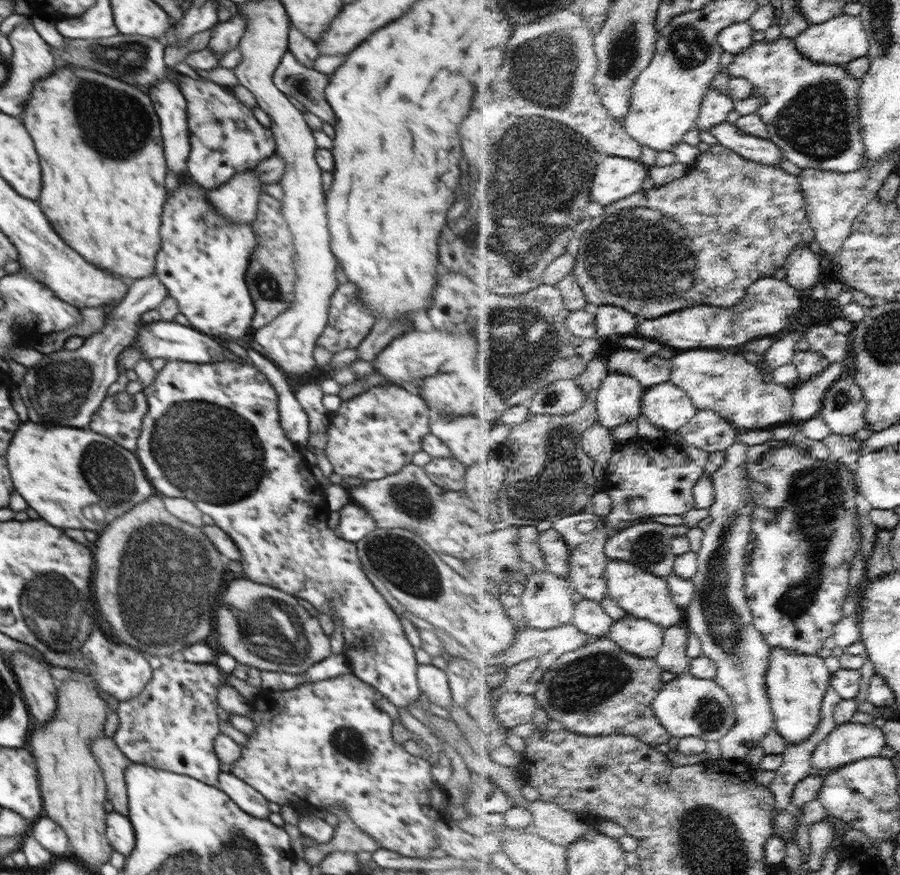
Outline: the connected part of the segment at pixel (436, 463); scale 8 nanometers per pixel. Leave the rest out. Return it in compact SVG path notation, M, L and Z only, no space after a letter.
M454 457L432 458L423 469L438 487L454 492L465 488L466 466Z

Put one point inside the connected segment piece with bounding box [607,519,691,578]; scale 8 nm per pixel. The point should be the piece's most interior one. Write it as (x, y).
(648, 544)

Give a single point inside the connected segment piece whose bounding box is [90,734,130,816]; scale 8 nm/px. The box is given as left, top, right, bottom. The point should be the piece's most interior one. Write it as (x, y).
(112, 761)

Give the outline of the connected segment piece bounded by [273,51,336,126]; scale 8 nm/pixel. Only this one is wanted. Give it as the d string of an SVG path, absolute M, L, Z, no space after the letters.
M289 51L283 54L273 75L273 84L278 90L302 109L335 126L336 117L332 105L324 96L328 82L329 76L299 64L294 54Z

